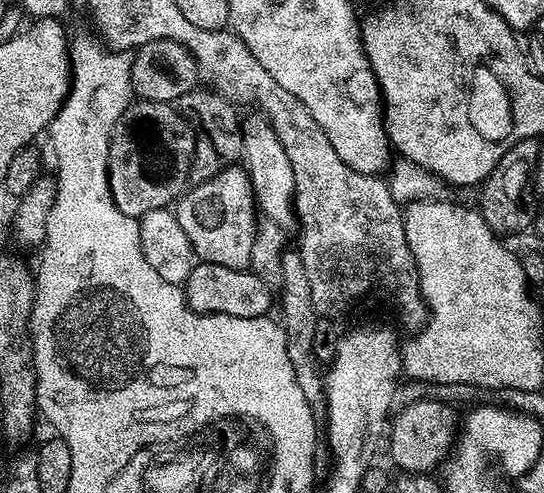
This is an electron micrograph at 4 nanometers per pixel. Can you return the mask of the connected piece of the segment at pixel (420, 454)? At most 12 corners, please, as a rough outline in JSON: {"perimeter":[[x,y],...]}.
{"perimeter":[[416,401],[391,418],[386,449],[409,473],[453,452],[455,411]]}

